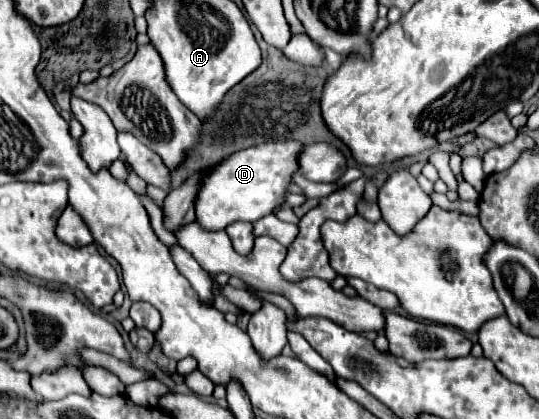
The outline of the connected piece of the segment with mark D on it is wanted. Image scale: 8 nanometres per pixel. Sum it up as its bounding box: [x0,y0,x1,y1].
[195,141,303,231]

